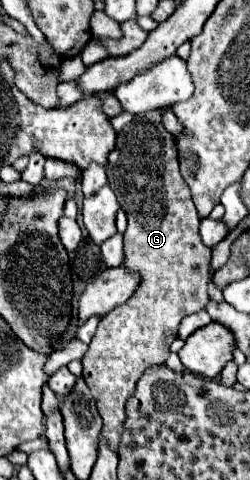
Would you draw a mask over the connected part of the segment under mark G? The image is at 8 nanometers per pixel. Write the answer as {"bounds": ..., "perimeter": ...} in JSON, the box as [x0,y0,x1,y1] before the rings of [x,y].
{"bounds":[82,110,210,450],"perimeter":[[[162,110],[138,114],[124,126],[118,132],[116,148],[110,152],[106,164],[108,184],[128,216],[124,266],[138,274],[138,288],[124,304],[102,316],[82,364],[84,378],[104,420],[102,432],[116,450],[126,418],[124,402],[132,394],[136,380],[146,366],[166,362],[170,344],[178,336],[180,320],[206,308],[210,302],[210,248],[200,240],[200,218],[190,188],[178,170],[174,136],[162,126],[160,114]]]}

